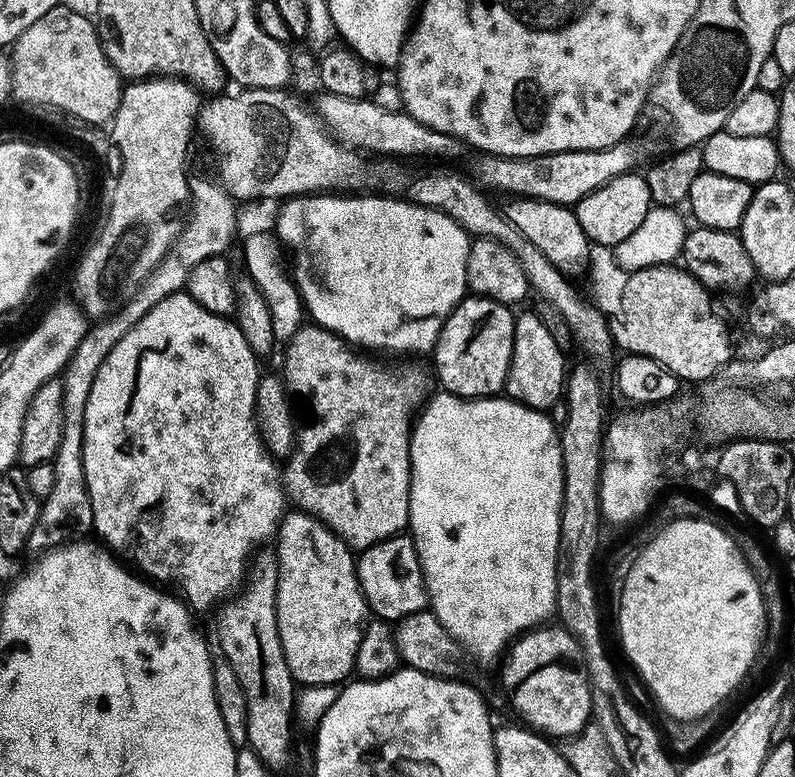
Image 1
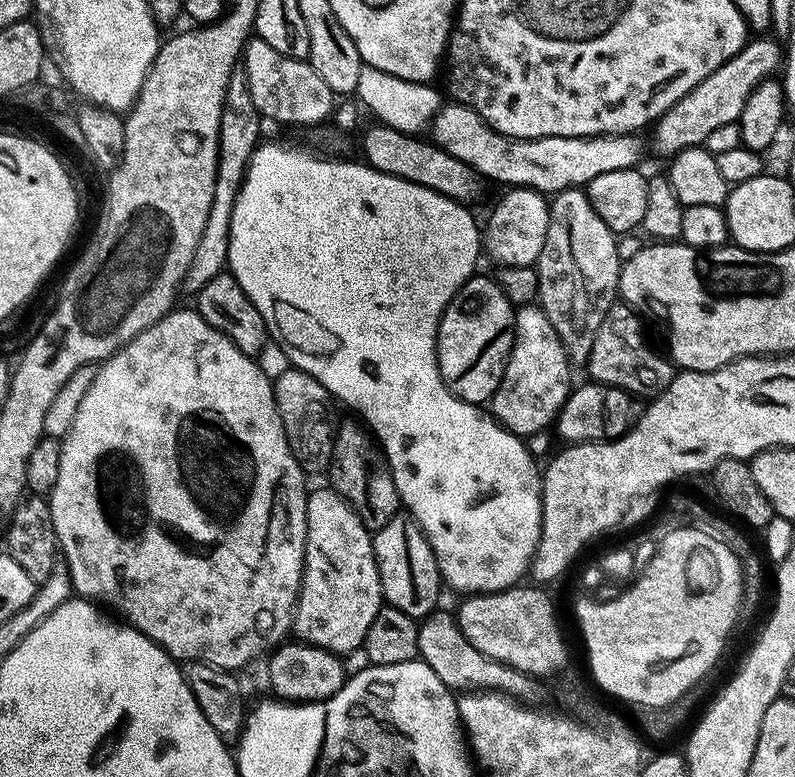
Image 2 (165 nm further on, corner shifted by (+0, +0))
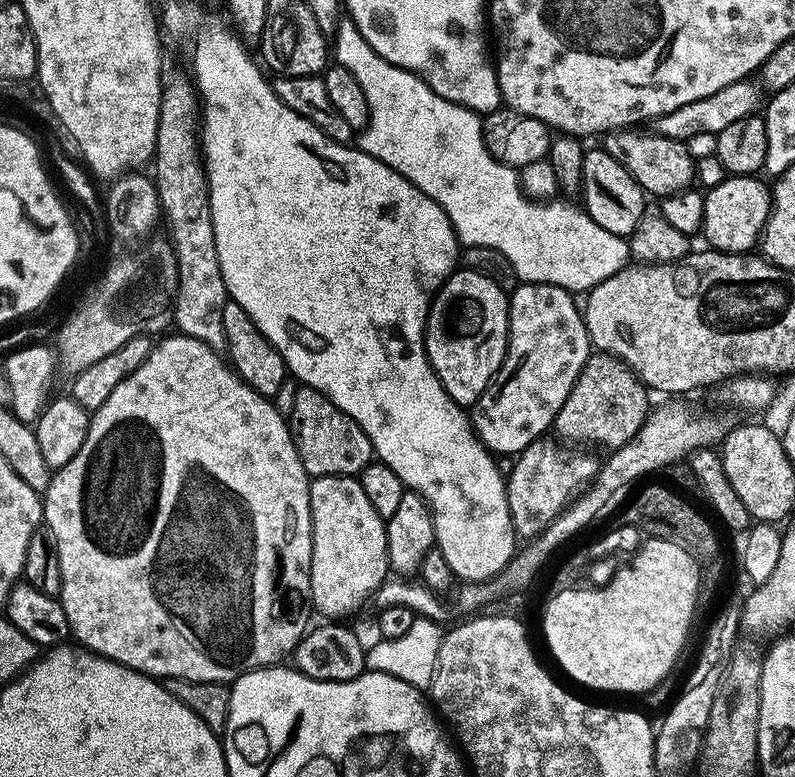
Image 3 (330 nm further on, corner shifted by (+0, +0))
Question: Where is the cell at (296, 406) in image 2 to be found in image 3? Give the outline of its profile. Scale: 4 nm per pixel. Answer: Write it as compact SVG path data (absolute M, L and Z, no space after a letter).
M301 387L299 391L292 400L290 427L294 446L302 458L302 466L306 466L309 477L359 477L374 463L372 443L362 426L358 426L354 418L338 410L338 406L334 406L334 402L318 390Z

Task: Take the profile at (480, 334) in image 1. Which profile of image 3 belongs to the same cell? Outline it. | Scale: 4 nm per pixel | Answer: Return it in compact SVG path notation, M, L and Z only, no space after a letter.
M453 272L451 278L437 291L432 308L428 311L428 323L424 325L424 349L434 374L442 382L446 394L454 398L461 408L471 409L486 394L493 378L500 373L508 353L508 310L510 296L494 281L480 272Z

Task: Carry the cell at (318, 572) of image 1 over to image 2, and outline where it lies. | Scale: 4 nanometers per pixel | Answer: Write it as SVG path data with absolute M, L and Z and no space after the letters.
M325 486L311 493L308 498L308 537L304 551L304 581L300 583L300 599L296 602L294 632L303 643L313 644L327 652L345 658L352 651L363 648L374 618L386 606L380 571L372 545L374 536L353 510L352 505L331 487Z

